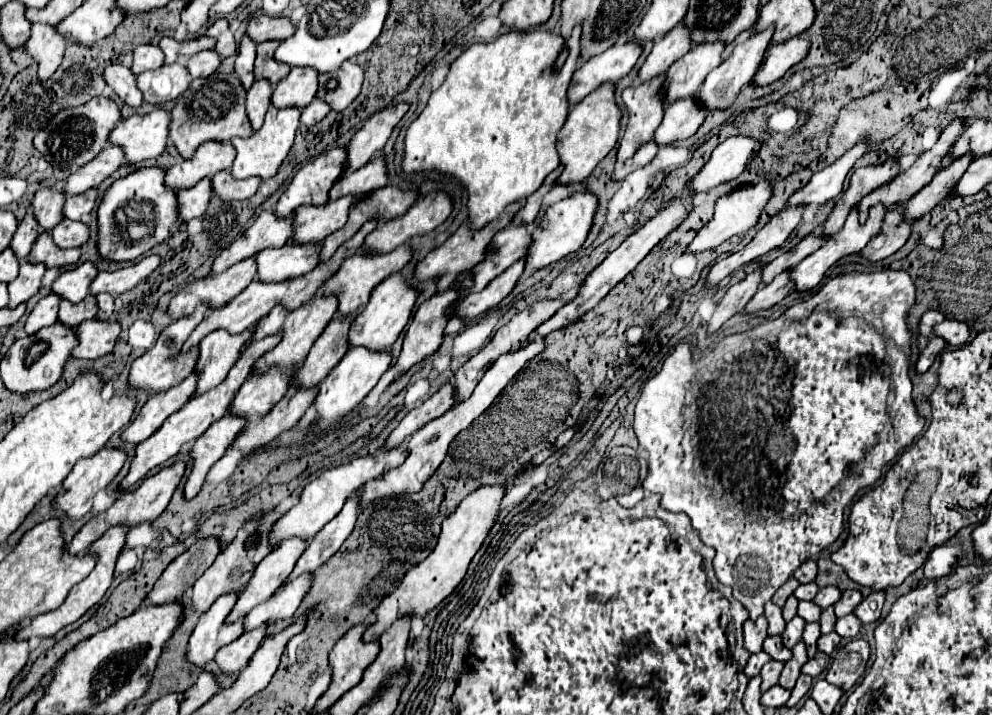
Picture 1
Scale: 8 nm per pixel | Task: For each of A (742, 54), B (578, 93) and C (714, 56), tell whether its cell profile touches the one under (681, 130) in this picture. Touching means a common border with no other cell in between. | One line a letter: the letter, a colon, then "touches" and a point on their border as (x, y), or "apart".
A: touches (701, 103)
B: apart
C: touches (681, 98)

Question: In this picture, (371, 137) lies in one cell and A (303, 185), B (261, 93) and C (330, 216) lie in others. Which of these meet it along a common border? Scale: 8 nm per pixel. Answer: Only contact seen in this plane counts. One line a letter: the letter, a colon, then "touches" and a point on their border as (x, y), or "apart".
A: touches (346, 158)
B: apart
C: apart

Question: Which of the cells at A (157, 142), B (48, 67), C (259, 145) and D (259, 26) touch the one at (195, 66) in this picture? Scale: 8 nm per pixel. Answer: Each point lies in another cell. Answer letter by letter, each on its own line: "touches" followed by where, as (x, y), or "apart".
A: apart
B: apart
C: apart
D: apart

